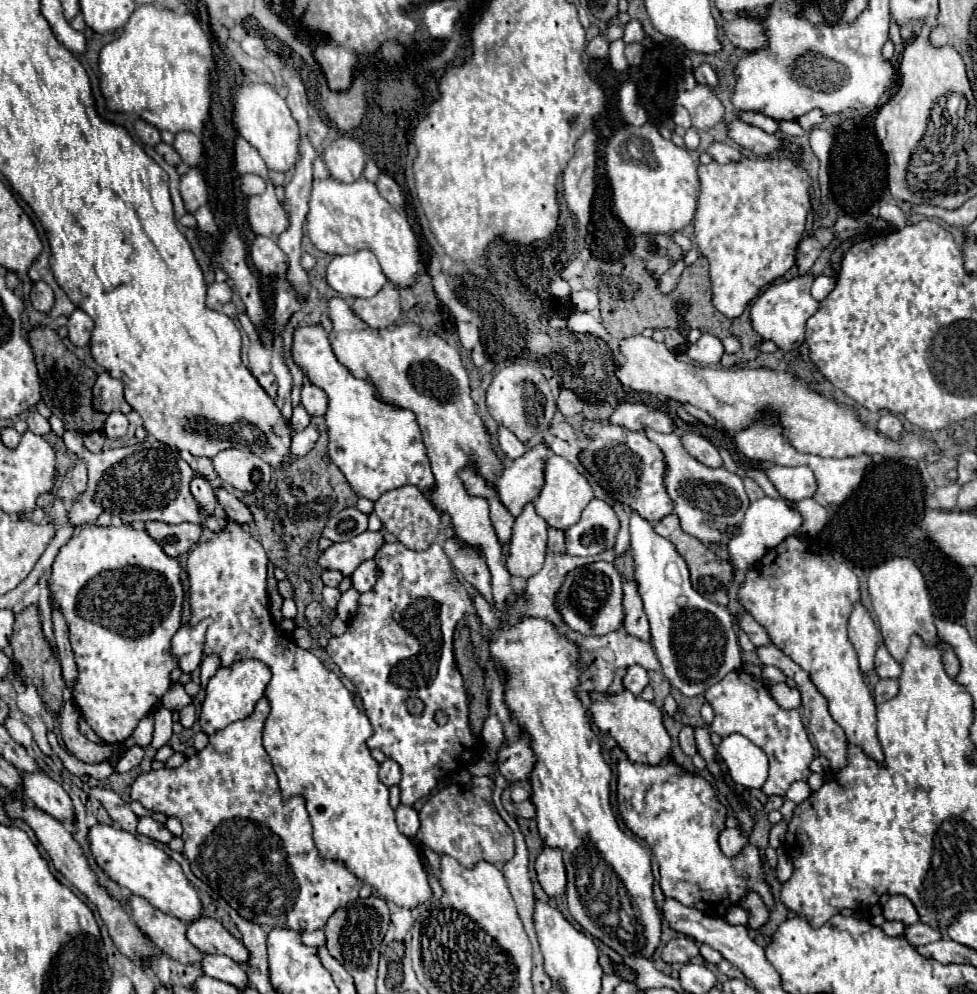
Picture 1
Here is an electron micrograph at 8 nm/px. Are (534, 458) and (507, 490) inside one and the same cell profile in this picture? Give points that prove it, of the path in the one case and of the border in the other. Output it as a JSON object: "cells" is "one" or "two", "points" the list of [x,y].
{"cells":"one","points":[[512,475]]}

